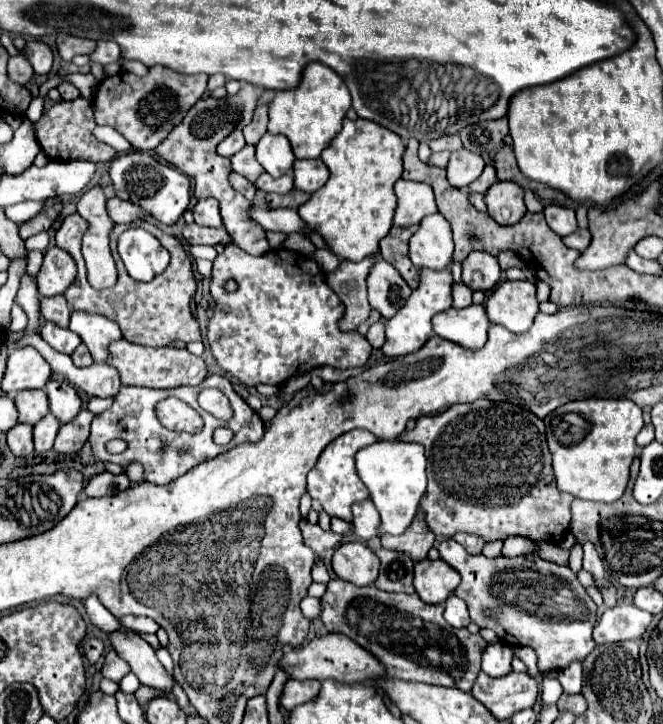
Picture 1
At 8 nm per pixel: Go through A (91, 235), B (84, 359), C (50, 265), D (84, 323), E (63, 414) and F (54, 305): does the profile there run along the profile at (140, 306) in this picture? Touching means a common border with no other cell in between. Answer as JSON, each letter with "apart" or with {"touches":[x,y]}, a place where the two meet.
{"A":{"touches":[84,260]},"B":"apart","C":{"touches":[74,263]},"D":{"touches":[102,315]},"E":"apart","F":{"touches":[67,302]}}

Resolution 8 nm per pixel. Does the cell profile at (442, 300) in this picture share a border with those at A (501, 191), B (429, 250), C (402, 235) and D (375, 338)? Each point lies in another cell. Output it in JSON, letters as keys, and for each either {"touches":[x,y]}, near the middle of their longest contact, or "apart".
{"A":"apart","B":{"touches":[434,268]},"C":{"touches":[418,278]},"D":{"touches":[384,335]}}

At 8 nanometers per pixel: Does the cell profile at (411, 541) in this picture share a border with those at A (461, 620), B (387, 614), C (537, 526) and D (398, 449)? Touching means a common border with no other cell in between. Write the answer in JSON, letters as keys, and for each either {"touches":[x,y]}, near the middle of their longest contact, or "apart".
{"A":"apart","B":"apart","C":{"touches":[427,525]},"D":{"touches":[404,530]}}

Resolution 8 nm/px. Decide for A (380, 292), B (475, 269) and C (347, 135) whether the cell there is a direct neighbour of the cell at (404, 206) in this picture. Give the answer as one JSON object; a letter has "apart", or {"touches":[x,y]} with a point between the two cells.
{"A":"apart","B":"apart","C":{"touches":[396,199]}}

